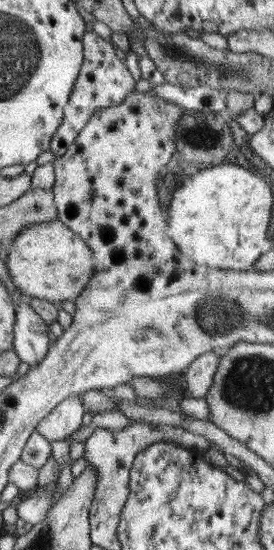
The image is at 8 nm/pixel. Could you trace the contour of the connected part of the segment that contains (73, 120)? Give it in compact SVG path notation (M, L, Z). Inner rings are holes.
M91 32L83 36L83 56L84 63L80 69L80 77L77 77L75 81L68 105L64 106L63 124L58 127L52 137L52 151L56 156L61 156L70 149L78 137L79 131L87 125L96 110L120 105L134 89L134 79L132 79L130 71L126 69L124 61L120 57L116 57L114 45L110 45L96 33Z

